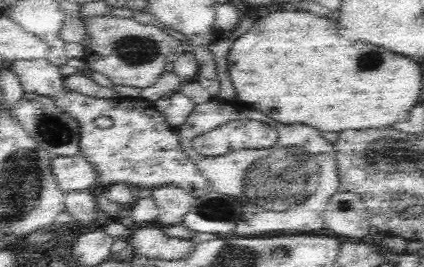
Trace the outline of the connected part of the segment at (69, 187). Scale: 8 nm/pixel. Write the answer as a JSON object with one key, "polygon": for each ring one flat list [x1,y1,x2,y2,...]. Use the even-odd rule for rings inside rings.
{"polygon":[[81,152,70,157,52,155,50,167,64,194,92,190,96,185,96,169]]}

